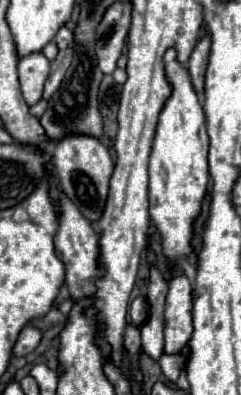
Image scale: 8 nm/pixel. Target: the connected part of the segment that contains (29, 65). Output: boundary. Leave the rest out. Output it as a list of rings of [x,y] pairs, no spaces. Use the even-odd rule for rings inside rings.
[[[42,52],[30,54],[18,62],[20,90],[28,106],[34,106],[42,100],[42,88],[46,84],[46,76],[50,72],[50,62]]]

